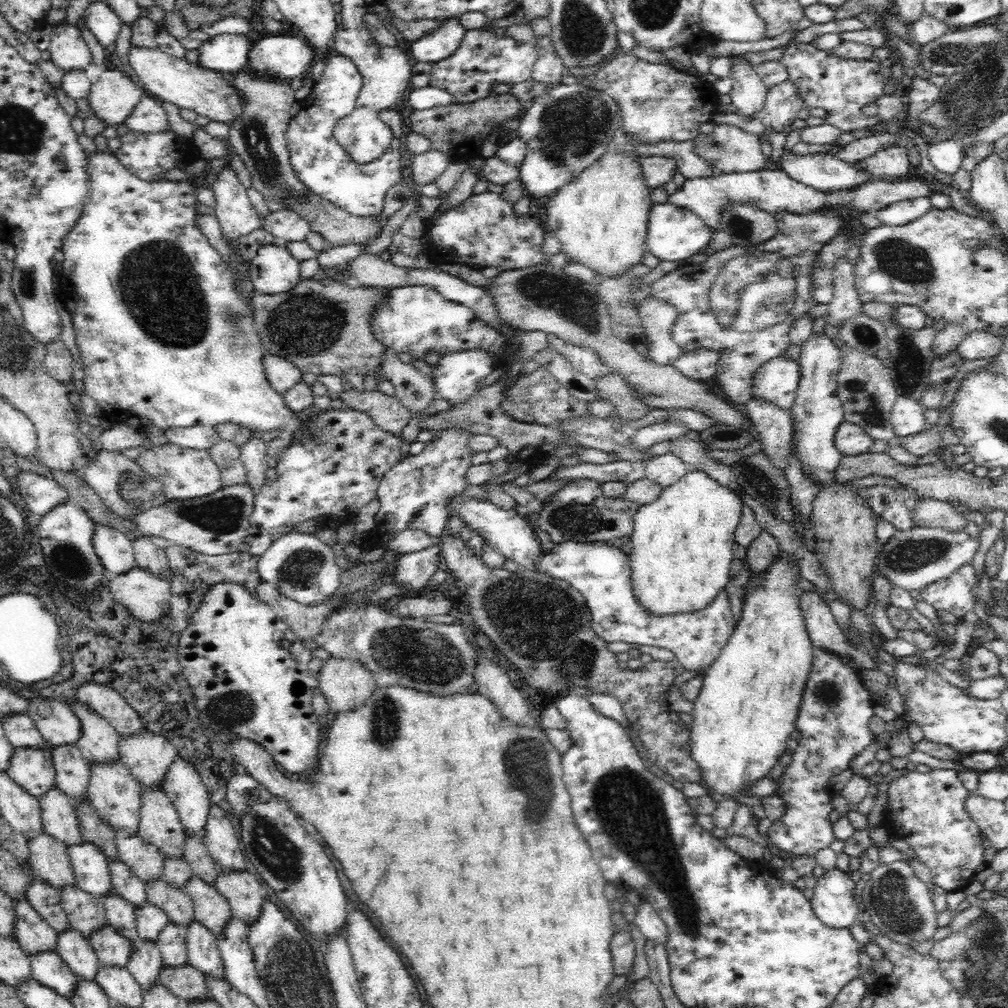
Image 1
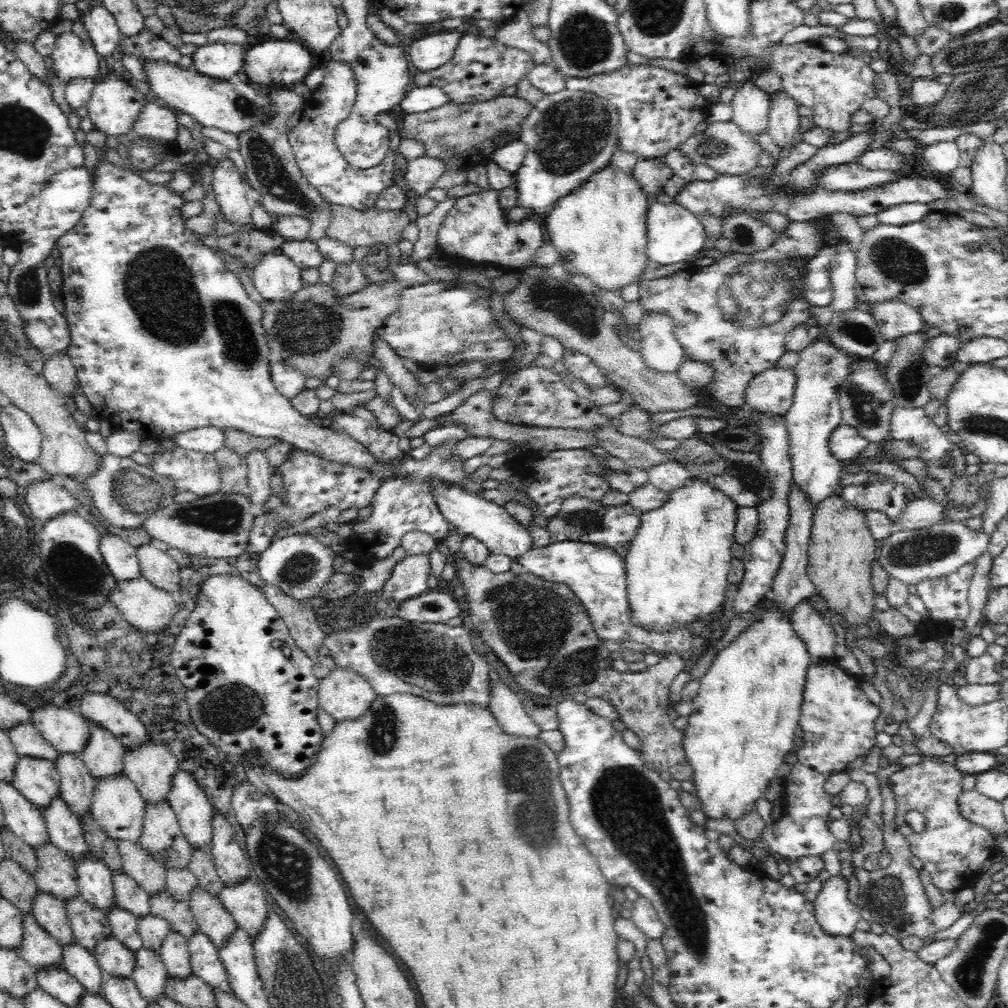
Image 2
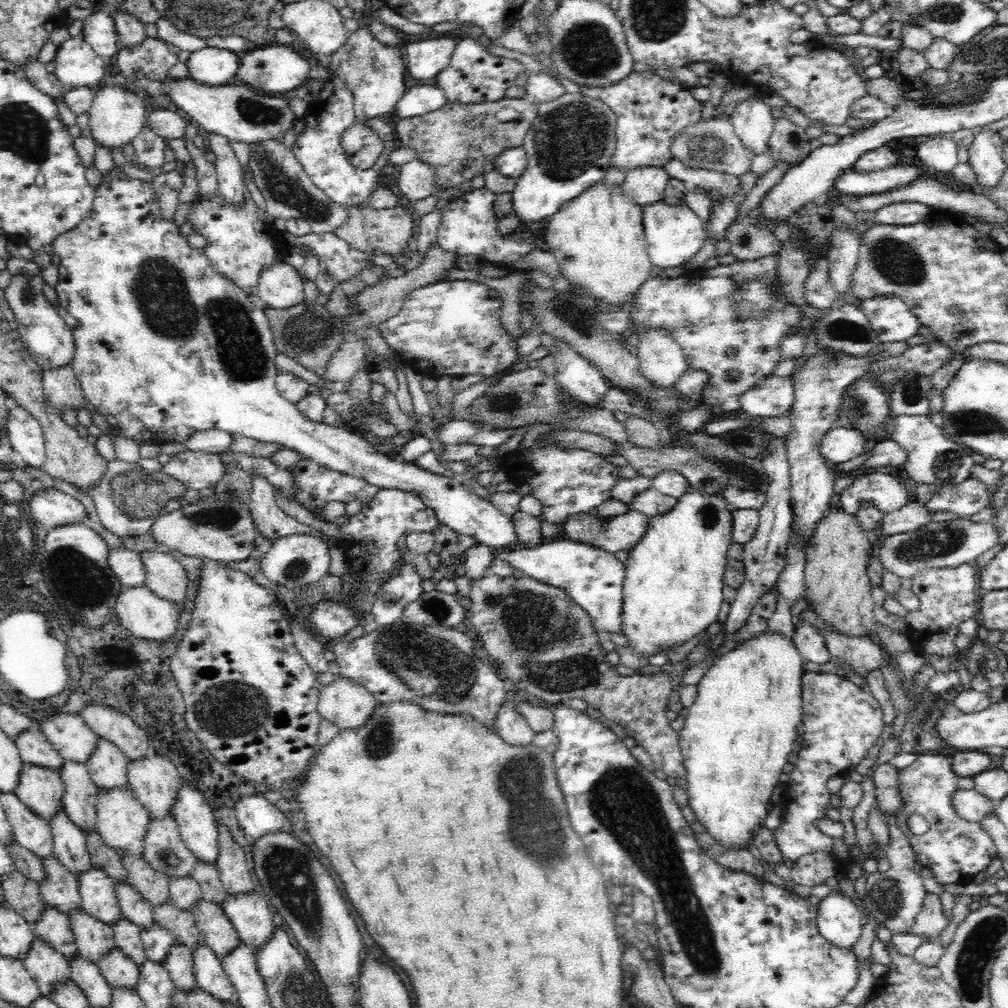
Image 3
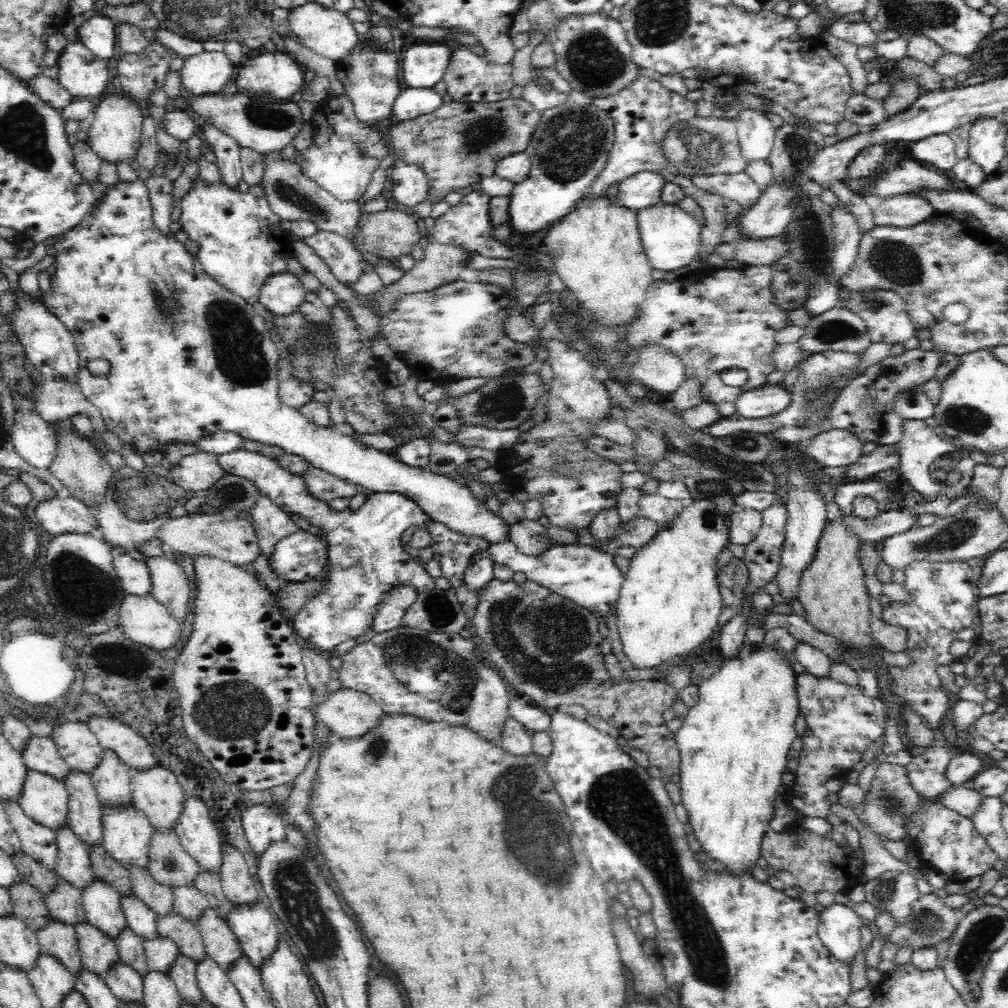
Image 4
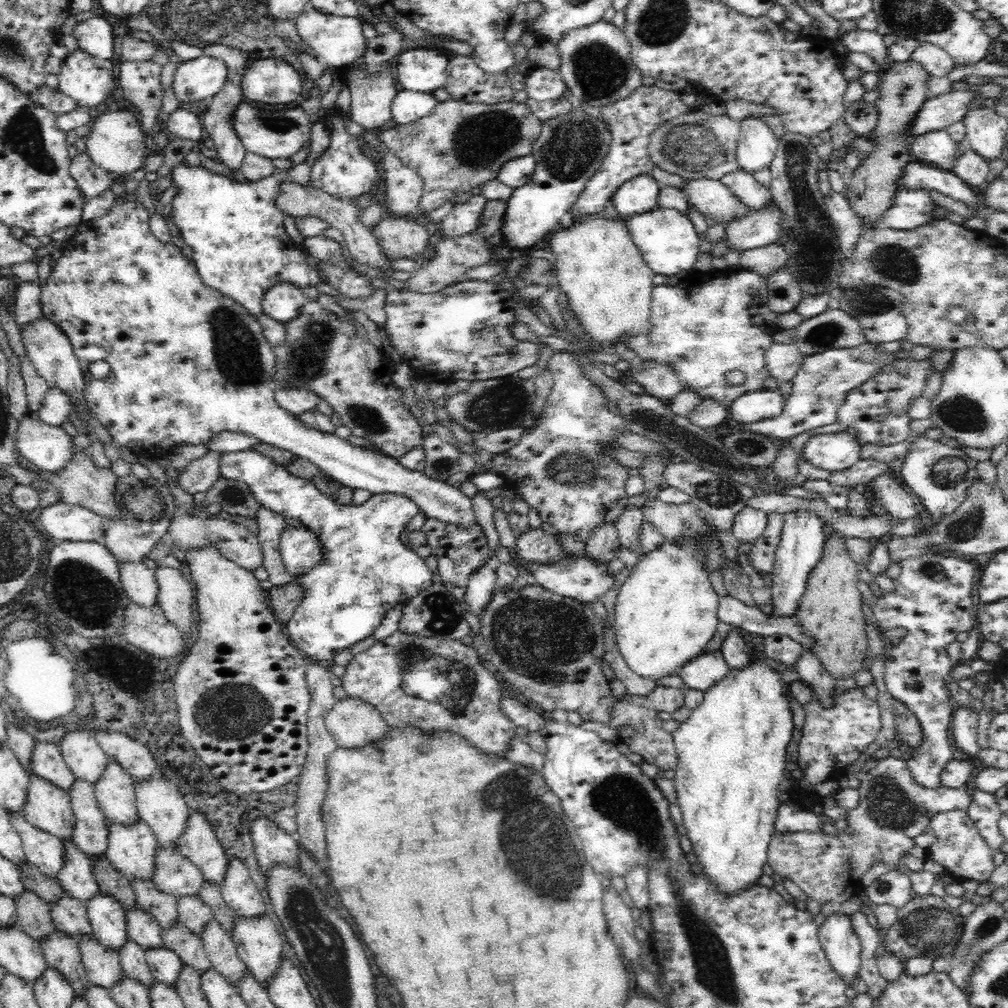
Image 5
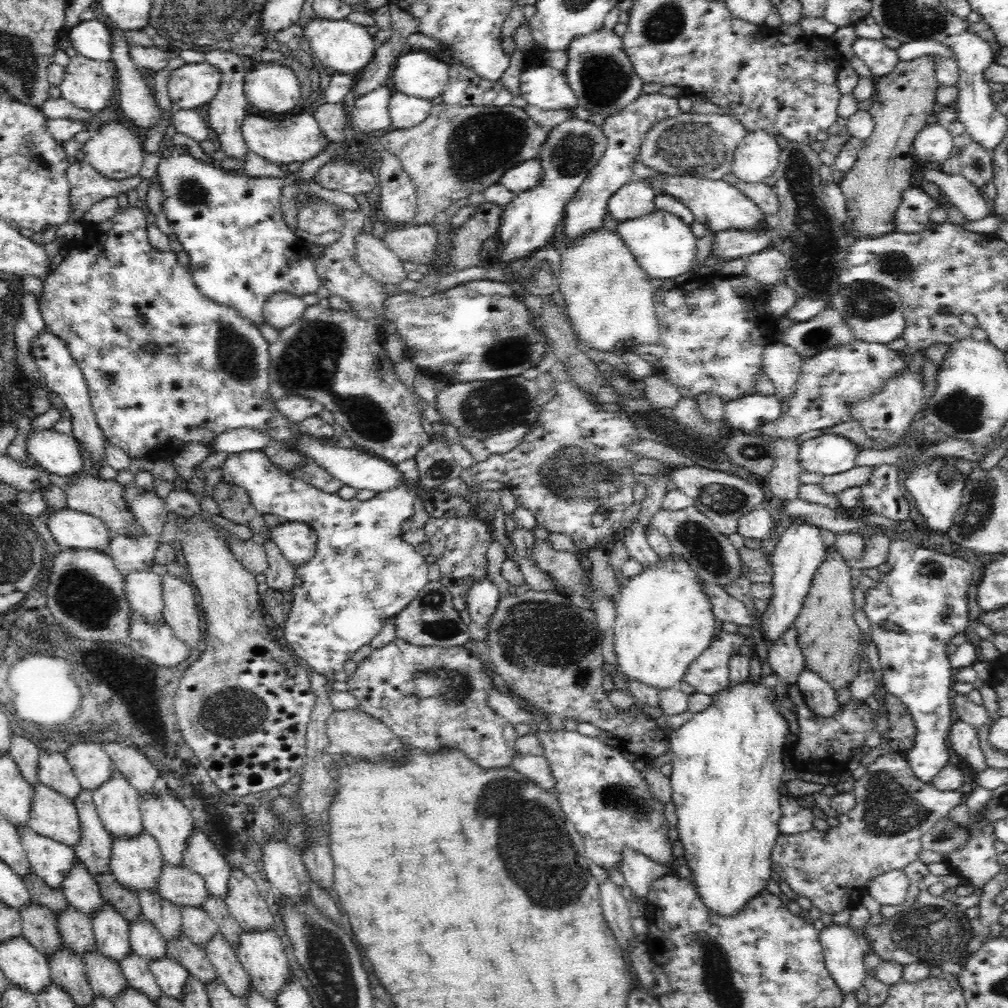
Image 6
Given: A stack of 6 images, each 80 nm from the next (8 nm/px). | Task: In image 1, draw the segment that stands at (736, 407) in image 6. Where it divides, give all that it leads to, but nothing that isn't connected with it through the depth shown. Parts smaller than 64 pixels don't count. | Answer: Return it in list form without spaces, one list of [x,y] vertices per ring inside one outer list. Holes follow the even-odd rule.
[[[785,355],[764,363],[752,380],[752,399],[764,399],[764,403],[776,404],[776,407],[790,409],[796,398],[800,382],[800,363]]]

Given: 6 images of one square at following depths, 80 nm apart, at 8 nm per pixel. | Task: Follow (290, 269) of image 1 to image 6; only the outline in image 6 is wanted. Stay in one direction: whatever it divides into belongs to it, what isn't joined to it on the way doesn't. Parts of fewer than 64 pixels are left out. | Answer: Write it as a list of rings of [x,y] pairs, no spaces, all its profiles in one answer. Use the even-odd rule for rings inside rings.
[[[282,292],[267,300],[263,308],[263,320],[282,331],[302,318],[306,310],[307,305],[303,299]]]

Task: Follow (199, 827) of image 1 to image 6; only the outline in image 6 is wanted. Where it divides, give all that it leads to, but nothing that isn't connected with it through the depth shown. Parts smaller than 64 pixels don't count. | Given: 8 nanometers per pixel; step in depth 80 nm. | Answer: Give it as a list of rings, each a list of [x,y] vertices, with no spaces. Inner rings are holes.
[[[196,826],[192,829],[190,840],[188,840],[183,865],[204,879],[208,894],[226,898],[232,867],[224,855],[216,850],[214,841]]]

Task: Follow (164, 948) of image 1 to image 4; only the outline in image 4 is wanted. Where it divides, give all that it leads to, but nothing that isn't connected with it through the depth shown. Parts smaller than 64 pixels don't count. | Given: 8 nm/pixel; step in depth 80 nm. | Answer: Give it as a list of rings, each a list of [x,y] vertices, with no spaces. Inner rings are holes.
[[[179,953],[170,968],[169,978],[175,983],[180,997],[190,1005],[205,998],[197,986],[196,967],[197,964],[192,958]]]

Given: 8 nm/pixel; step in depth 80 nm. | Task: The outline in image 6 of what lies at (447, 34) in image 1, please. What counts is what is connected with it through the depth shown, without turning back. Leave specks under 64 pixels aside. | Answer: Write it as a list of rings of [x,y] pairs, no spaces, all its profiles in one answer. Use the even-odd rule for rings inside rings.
[[[411,50],[394,64],[394,88],[401,95],[429,103],[444,94],[449,82],[449,64],[434,52]]]

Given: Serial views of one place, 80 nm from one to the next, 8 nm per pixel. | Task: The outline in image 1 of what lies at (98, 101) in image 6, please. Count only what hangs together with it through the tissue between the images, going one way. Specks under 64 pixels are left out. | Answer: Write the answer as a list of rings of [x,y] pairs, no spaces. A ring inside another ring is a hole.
[[[62,20],[50,31],[51,60],[56,66],[68,71],[84,71],[91,61],[91,54],[82,38],[79,25],[72,26]]]

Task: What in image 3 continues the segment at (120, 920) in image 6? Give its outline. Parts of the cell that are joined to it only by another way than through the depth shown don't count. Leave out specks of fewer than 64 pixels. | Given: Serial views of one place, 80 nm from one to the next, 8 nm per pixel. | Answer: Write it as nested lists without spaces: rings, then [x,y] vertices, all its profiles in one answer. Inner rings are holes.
[[[94,866],[77,877],[83,910],[94,920],[115,927],[122,918],[115,891],[116,882],[104,869]]]

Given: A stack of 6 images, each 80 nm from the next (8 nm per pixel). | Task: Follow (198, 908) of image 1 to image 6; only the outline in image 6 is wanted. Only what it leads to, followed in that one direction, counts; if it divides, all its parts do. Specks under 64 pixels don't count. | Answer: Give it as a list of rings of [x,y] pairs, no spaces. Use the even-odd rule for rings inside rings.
[[[219,932],[210,938],[204,949],[208,961],[216,970],[216,975],[221,982],[230,990],[234,997],[245,1000],[248,990],[250,990],[251,979],[244,965],[237,958],[237,950],[233,945],[224,939]]]

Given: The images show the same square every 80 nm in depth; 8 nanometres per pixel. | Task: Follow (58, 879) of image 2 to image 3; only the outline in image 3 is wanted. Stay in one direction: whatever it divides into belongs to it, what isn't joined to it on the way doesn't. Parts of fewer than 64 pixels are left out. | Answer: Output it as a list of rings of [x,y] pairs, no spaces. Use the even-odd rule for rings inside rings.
[[[52,852],[43,862],[44,880],[39,884],[44,902],[70,916],[72,910],[82,908],[79,878],[64,868]]]

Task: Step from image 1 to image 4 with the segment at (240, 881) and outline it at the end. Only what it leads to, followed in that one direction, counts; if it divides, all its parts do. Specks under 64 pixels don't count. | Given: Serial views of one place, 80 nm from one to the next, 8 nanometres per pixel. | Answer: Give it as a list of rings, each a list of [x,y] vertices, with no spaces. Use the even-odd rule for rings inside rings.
[[[258,903],[254,908],[242,908],[233,905],[226,919],[240,944],[242,955],[248,958],[257,971],[263,970],[262,966],[271,960],[269,957],[274,955],[276,948],[279,947],[280,932],[278,932],[278,928],[275,928],[275,919],[275,915],[266,908],[265,903]]]

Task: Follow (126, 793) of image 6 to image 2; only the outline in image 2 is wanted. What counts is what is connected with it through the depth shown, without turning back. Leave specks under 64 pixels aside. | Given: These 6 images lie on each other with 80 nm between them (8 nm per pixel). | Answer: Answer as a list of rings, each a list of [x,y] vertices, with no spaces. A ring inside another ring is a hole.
[[[89,722],[90,742],[82,754],[90,773],[97,780],[118,778],[123,772],[124,746],[117,742],[113,735],[104,727]]]

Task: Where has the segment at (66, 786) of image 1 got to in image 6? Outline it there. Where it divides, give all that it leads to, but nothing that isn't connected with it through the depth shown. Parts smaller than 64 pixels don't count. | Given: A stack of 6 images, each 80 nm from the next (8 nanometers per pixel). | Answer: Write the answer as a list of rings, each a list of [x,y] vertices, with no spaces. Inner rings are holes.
[[[82,789],[74,798],[74,805],[79,813],[82,839],[74,846],[78,861],[95,878],[98,873],[108,873],[111,859],[112,835],[104,830],[100,817],[94,805],[93,792]]]

